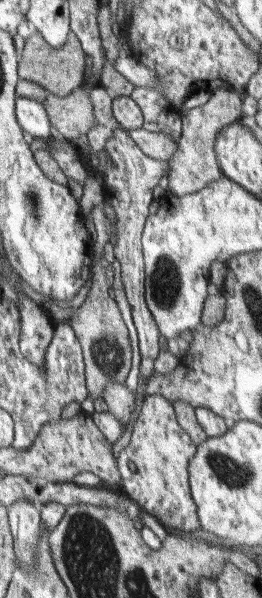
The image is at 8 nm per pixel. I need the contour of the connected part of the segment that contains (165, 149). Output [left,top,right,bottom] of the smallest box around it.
[123,129,179,162]

